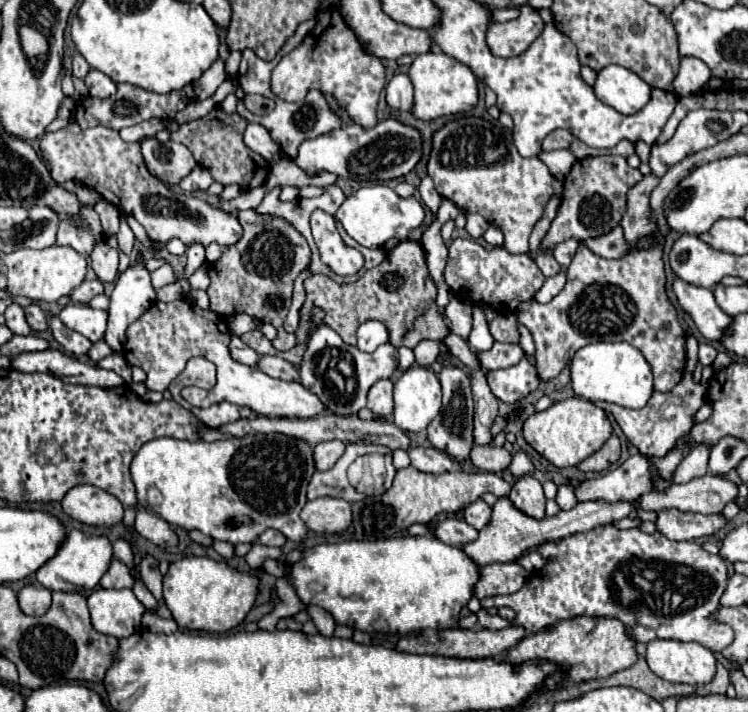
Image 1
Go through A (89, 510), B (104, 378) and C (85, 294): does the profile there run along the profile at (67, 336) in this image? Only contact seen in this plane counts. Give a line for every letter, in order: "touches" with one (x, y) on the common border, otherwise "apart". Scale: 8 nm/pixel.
A: apart
B: touches (73, 355)
C: apart

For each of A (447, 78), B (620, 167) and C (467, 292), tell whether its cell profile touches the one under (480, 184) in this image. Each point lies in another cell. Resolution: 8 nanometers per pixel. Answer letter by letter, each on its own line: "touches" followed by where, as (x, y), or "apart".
A: touches (456, 115)
B: touches (562, 189)
C: touches (513, 253)

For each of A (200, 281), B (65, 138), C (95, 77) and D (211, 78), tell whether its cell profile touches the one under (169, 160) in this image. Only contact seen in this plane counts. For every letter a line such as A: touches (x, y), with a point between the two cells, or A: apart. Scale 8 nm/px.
A: apart
B: touches (150, 172)
C: apart
D: apart

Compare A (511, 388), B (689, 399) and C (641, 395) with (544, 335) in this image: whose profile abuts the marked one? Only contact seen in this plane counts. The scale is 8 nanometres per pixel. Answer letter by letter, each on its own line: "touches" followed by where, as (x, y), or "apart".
A: touches (536, 371)
B: touches (672, 387)
C: touches (624, 342)

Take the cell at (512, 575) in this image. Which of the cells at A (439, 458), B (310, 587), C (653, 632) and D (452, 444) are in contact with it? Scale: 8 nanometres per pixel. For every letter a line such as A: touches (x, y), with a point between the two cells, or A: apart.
A: apart
B: touches (475, 582)
C: touches (510, 593)
D: apart

